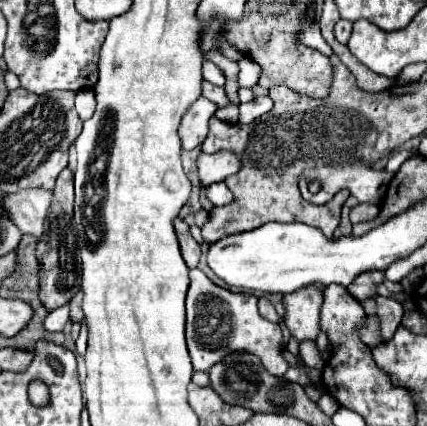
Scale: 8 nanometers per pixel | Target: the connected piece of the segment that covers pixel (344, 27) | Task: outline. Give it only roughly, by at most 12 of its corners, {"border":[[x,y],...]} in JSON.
{"border":[[337,21],[335,39],[345,45],[349,41],[353,23]]}

